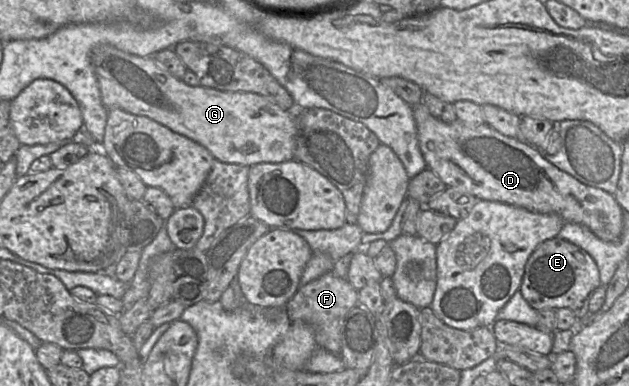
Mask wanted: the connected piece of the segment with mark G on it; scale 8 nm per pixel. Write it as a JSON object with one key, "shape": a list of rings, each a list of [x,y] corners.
{"shape":[[[109,44],[95,46],[91,61],[102,102],[108,110],[119,108],[150,118],[201,144],[223,163],[251,166],[294,159],[295,112],[282,110],[262,95],[189,86],[167,72],[152,56],[136,56]]]}

